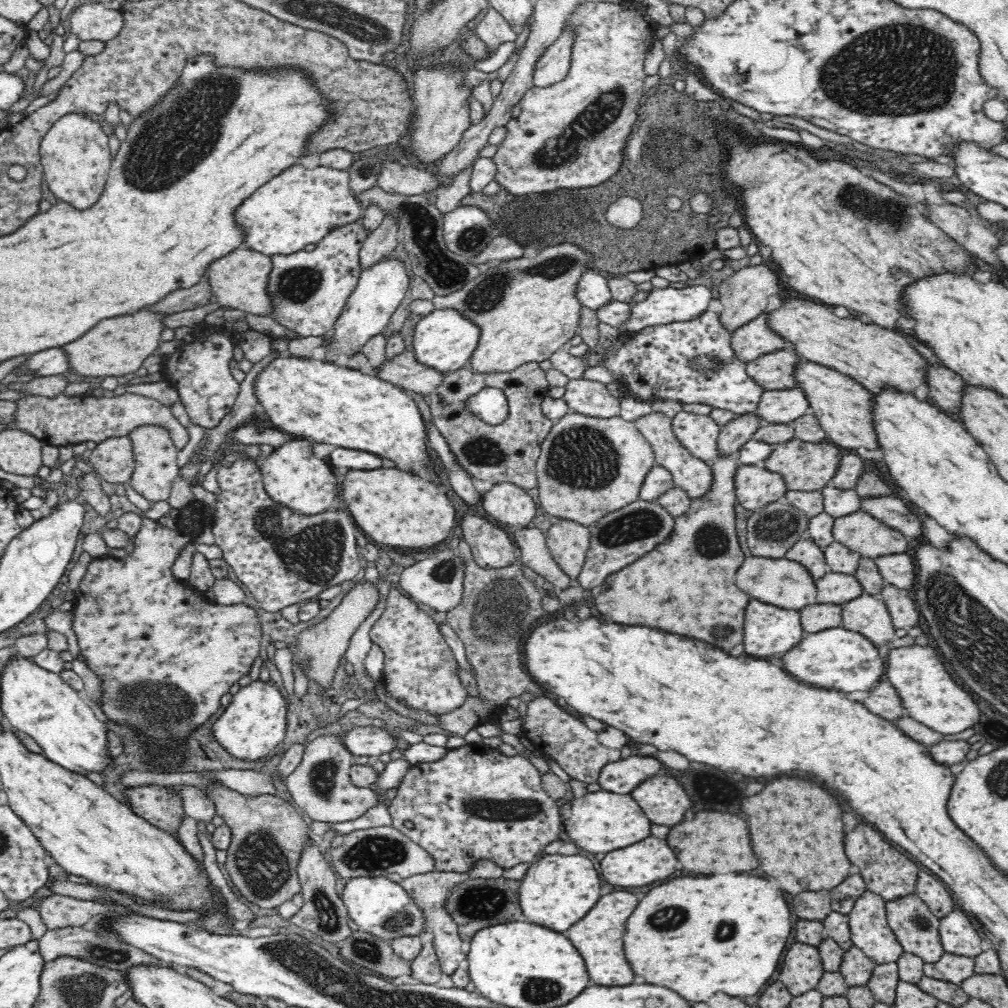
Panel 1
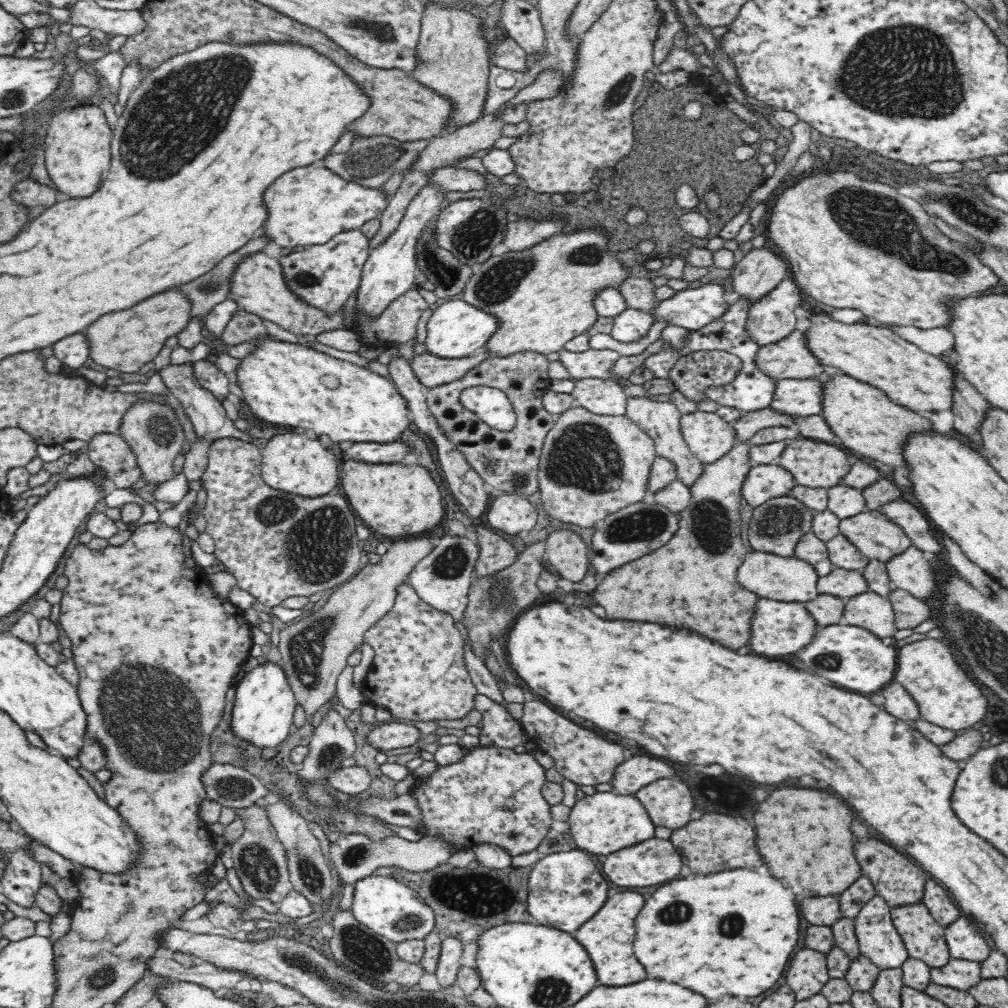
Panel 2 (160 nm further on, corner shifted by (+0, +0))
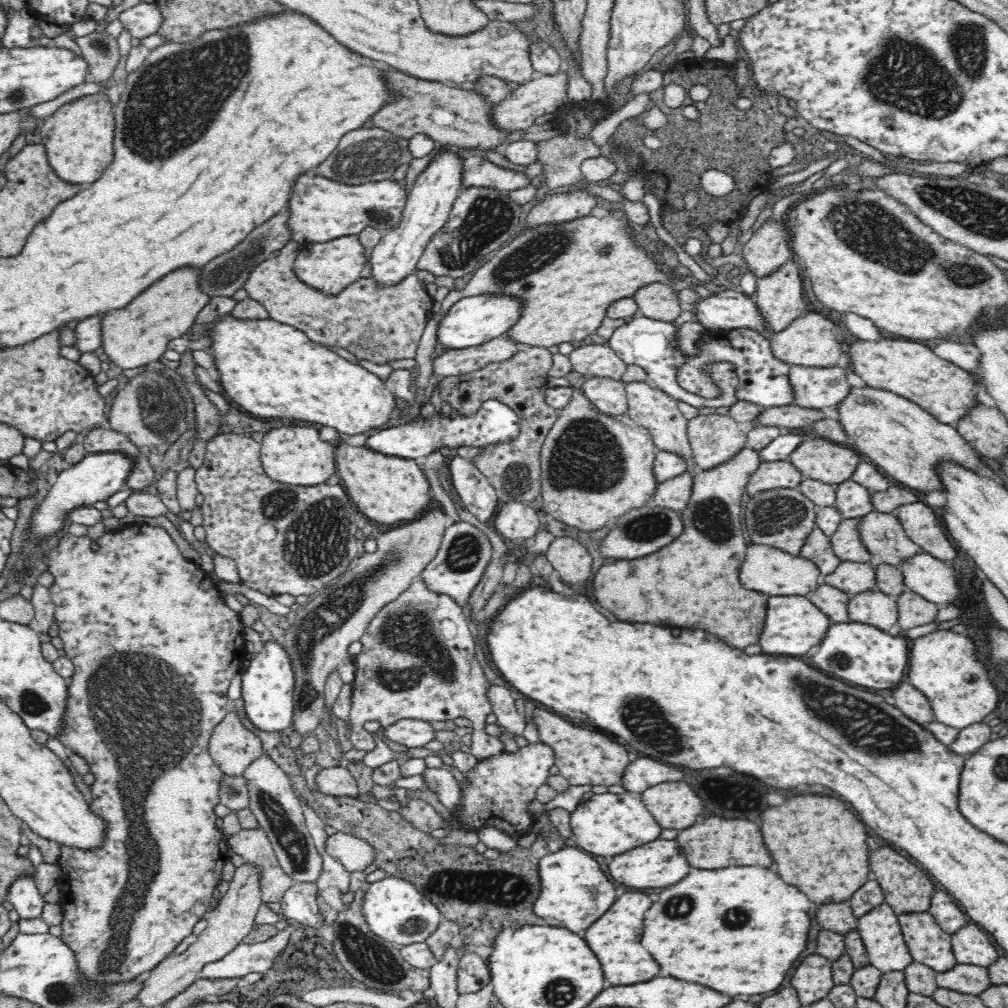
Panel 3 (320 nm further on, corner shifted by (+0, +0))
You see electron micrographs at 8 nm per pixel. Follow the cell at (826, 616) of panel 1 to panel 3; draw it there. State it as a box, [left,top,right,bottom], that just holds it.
[808,578,850,624]

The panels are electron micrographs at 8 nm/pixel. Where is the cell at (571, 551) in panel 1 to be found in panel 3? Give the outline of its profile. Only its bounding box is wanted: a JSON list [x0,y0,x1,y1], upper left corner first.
[545,537,592,584]

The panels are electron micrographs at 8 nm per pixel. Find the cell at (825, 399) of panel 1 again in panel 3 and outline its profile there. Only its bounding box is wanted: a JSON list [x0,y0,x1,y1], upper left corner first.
[837,388,988,493]

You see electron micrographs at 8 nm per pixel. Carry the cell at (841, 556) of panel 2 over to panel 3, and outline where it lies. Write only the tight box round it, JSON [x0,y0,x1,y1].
[832,516,872,562]

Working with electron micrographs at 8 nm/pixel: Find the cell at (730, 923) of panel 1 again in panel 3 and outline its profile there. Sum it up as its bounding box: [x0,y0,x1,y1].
[642,866,814,996]

